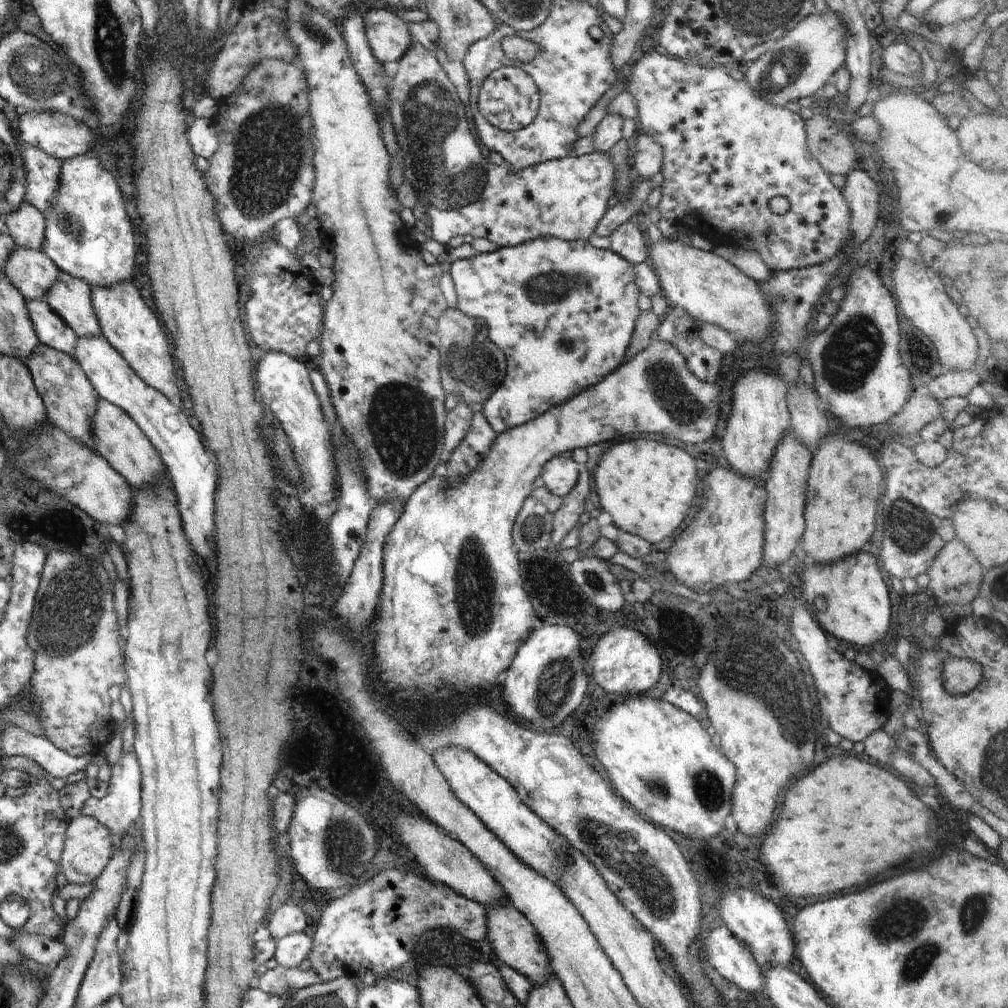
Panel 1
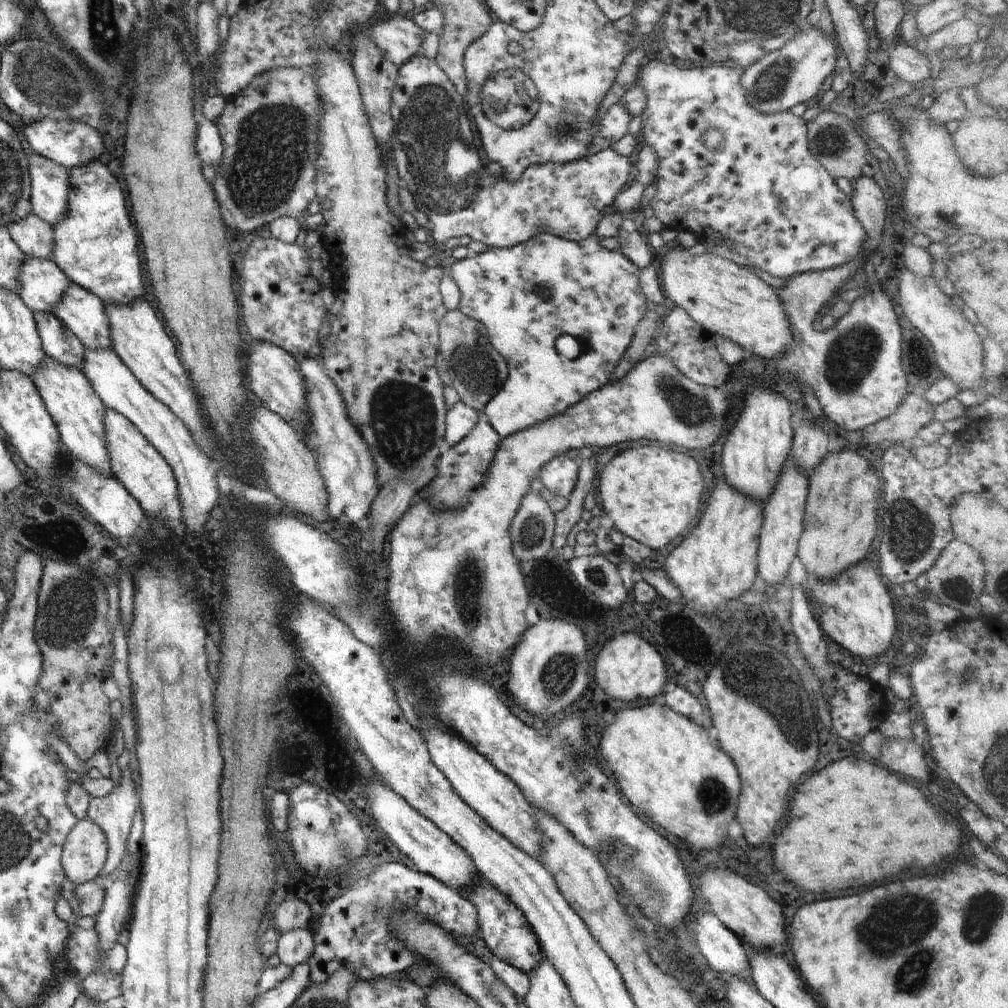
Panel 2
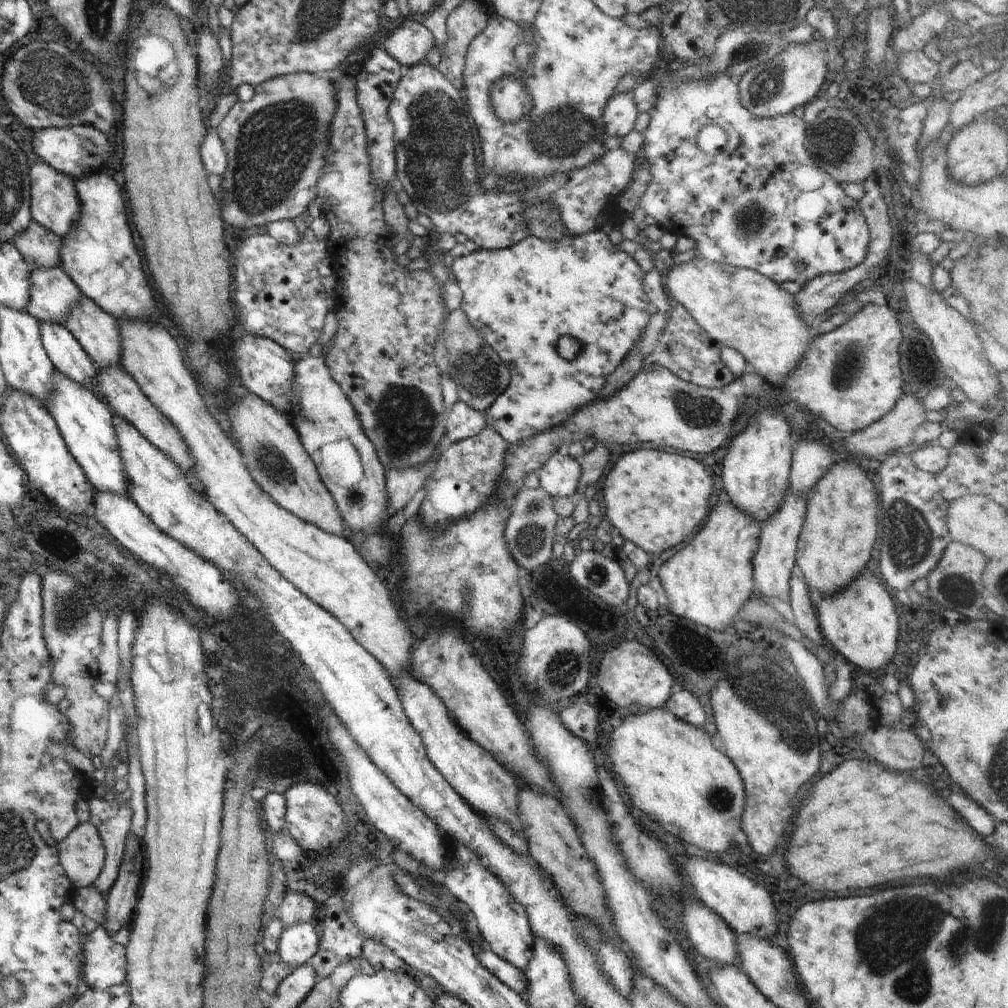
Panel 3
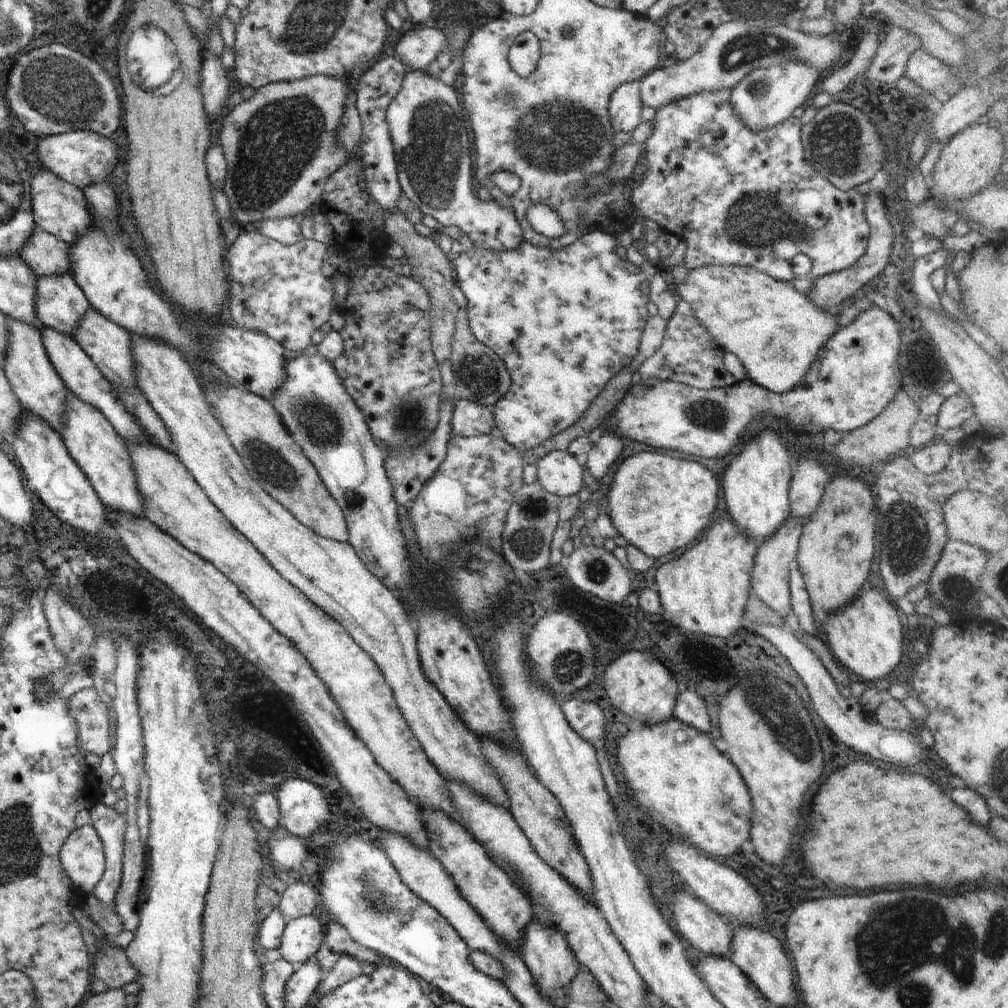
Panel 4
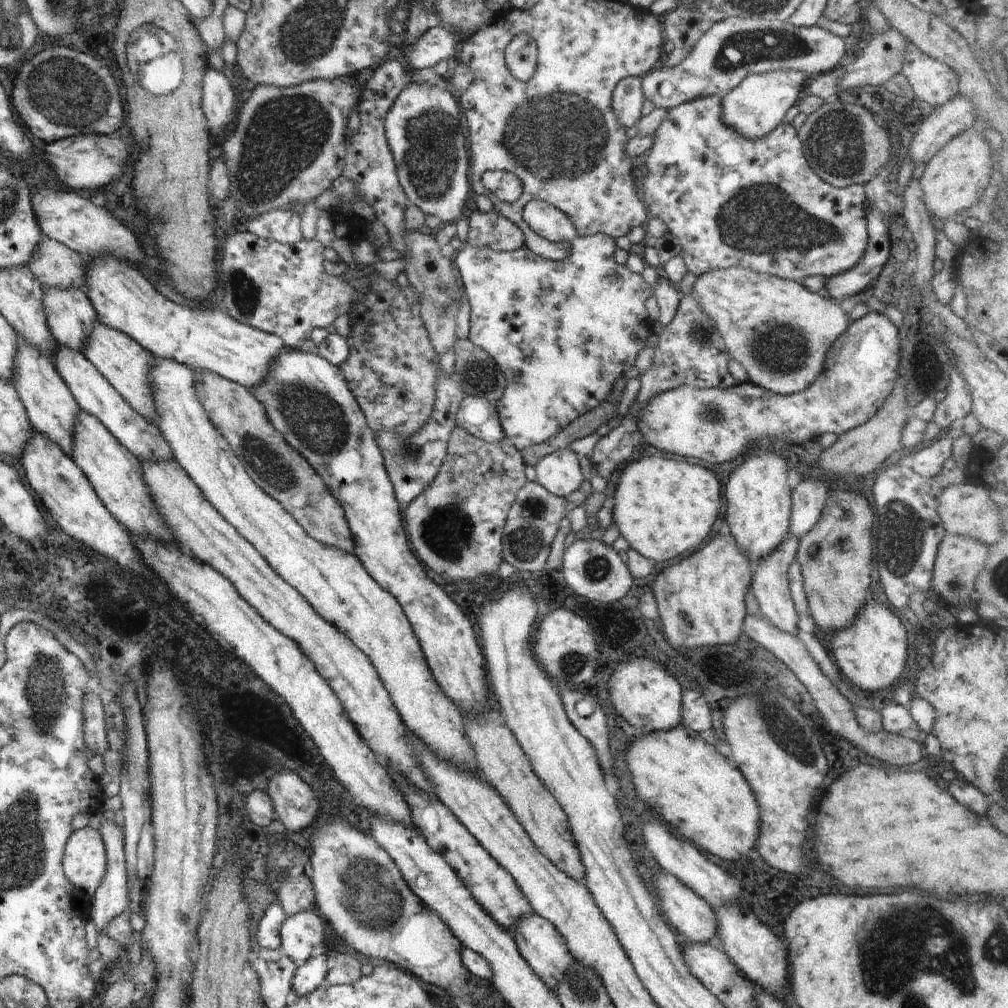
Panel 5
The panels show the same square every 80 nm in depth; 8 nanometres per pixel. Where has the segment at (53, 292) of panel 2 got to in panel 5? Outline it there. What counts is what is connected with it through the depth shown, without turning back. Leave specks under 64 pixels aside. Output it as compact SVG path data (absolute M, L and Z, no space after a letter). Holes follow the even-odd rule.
M44 287L44 314L52 336L64 348L82 353L88 334L99 321L96 310L81 288Z

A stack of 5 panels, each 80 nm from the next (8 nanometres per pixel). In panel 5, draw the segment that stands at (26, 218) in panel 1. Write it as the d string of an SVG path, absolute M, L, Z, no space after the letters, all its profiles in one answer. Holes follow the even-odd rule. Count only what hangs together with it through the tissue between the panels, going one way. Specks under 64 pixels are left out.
M42 233L42 238L38 242L38 248L34 250L34 256L28 264L28 268L34 277L46 288L74 288L84 289L84 274L88 272L88 261L84 256L80 256L67 248L64 244L56 242Z

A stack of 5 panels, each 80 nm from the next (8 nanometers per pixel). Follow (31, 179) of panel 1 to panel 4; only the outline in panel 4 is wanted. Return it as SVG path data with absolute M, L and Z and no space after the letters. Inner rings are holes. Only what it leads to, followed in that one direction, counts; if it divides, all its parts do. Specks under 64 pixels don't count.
M42 168L36 175L32 175L31 209L36 226L53 234L68 246L82 236L88 227L93 227L93 213L91 214L89 211L84 193L73 184L59 179L46 168Z

